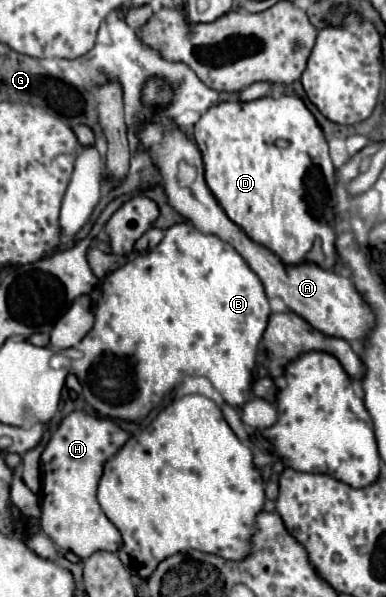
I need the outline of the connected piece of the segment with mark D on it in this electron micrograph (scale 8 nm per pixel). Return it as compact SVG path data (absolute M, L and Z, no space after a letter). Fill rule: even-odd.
M282 95L280 99L262 97L248 103L218 103L200 117L194 127L194 139L198 149L202 151L204 177L212 195L216 197L228 219L234 221L254 243L270 249L284 265L298 265L304 263L314 239L320 237L322 253L326 253L326 261L322 263L322 267L334 267L338 259L334 231L336 171L330 161L324 133L302 99L294 95Z

